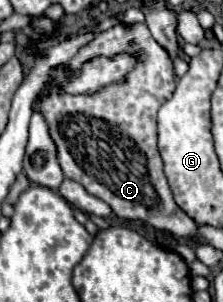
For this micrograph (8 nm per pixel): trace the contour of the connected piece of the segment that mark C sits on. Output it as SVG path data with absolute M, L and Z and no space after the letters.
M119 24L119 26L113 26L105 32L101 32L89 44L85 44L65 64L65 70L79 72L85 66L85 62L89 62L91 58L97 58L97 56L113 58L119 54L127 54L127 56L137 58L133 70L125 74L123 82L105 86L103 90L97 90L95 94L65 94L65 92L61 92L59 86L47 84L39 94L35 110L39 114L43 114L47 126L49 126L49 134L57 146L59 166L67 178L79 182L91 196L107 202L119 218L147 222L153 228L169 232L177 238L179 236L195 236L197 224L183 210L179 210L179 206L175 204L169 184L167 184L167 178L165 178L165 172L163 172L163 160L157 150L157 122L155 122L157 110L165 100L171 98L171 94L175 90L173 60L167 54L167 50L163 50L163 46L159 46L155 42L155 38L151 38L151 32L147 30L145 24L133 24L133 26Z

